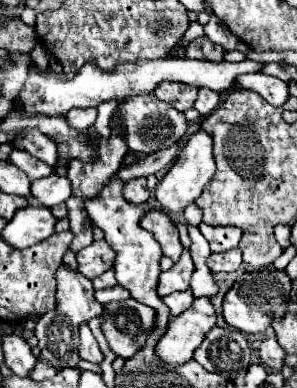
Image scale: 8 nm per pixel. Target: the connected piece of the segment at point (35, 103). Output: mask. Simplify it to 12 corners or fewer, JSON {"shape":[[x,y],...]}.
{"shape":[[180,57],[100,71],[72,81],[30,71],[22,111],[66,115],[112,97],[148,95],[162,81],[226,91],[260,63]]}

